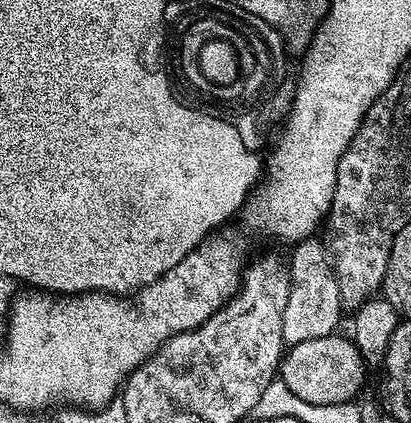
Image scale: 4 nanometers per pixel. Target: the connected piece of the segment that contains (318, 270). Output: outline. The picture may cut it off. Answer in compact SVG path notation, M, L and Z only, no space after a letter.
M317 238L300 241L292 249L293 257L287 263L289 273L289 293L287 310L283 310L283 341L286 345L305 343L330 336L338 331L343 309L338 297L337 279L327 263L323 244Z

